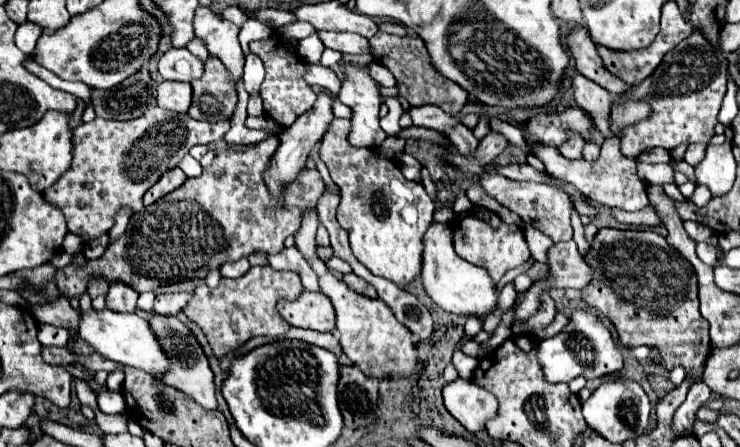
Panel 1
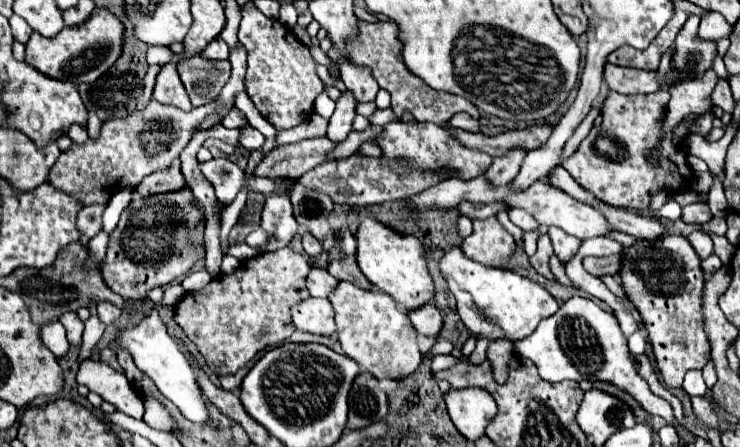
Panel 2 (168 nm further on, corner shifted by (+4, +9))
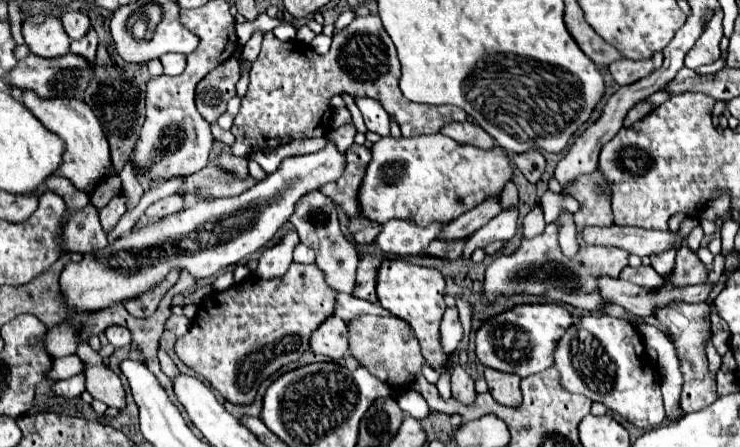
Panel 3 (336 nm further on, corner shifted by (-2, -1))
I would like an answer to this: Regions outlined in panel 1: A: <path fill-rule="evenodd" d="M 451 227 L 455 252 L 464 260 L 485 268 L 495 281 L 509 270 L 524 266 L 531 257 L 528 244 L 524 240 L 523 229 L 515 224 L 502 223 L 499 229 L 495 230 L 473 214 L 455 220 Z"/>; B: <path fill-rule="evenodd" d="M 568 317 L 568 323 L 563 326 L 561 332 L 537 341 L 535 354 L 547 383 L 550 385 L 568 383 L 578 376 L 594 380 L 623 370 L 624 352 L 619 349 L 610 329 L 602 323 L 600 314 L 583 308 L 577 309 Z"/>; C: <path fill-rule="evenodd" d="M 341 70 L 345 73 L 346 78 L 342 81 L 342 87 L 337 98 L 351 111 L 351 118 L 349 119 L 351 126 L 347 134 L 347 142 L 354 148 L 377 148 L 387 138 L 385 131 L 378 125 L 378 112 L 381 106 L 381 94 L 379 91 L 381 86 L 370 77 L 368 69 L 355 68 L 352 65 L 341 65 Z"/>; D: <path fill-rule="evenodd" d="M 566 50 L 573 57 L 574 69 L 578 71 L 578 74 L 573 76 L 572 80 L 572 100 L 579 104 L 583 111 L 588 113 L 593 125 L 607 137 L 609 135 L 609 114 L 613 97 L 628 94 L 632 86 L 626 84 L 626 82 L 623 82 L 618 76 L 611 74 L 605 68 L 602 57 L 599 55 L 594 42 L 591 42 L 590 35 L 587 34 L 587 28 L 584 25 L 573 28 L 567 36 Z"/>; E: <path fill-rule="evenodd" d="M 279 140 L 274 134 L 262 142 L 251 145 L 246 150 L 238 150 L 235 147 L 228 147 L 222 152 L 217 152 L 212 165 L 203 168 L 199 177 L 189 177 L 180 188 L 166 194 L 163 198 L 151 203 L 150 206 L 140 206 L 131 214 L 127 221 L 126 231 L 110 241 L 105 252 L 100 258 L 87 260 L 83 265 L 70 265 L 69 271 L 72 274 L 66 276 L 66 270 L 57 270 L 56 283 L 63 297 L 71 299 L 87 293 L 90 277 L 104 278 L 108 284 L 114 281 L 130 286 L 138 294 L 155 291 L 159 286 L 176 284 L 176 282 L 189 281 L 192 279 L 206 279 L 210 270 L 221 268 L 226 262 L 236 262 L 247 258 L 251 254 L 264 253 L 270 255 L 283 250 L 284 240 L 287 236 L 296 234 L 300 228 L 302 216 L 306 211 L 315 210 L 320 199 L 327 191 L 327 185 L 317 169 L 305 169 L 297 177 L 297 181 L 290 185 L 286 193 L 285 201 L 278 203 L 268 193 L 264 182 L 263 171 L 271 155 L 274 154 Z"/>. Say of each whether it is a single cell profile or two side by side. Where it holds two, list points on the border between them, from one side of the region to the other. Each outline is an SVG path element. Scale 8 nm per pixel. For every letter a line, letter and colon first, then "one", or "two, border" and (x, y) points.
A: one
B: one
C: one
D: two, border (578, 73), (592, 79), (614, 95)
E: one

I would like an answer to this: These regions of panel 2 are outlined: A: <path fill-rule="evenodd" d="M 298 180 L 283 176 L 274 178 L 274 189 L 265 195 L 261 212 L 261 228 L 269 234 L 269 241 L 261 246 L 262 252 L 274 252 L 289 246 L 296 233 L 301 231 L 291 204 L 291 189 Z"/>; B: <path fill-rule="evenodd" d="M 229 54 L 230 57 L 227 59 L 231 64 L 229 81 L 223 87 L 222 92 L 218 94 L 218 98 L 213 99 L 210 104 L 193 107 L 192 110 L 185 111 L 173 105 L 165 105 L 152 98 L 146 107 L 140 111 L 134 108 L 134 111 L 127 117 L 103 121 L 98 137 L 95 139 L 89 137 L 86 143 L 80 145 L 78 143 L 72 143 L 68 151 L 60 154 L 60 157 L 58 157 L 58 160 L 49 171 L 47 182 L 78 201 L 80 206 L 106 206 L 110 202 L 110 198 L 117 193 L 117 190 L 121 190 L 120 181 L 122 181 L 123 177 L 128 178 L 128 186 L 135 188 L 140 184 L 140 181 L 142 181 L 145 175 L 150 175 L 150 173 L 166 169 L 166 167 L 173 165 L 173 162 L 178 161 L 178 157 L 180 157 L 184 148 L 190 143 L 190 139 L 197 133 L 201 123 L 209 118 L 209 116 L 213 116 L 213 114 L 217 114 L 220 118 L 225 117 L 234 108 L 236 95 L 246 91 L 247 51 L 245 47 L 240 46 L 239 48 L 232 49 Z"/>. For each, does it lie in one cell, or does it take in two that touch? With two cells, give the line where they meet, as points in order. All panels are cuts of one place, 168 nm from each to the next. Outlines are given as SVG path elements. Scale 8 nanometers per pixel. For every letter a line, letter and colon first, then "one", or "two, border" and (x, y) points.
A: one
B: one

